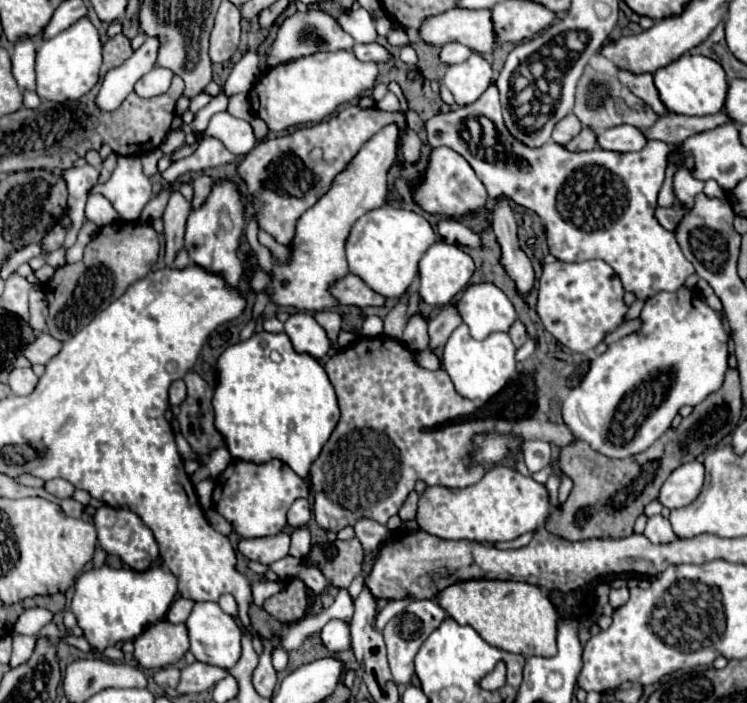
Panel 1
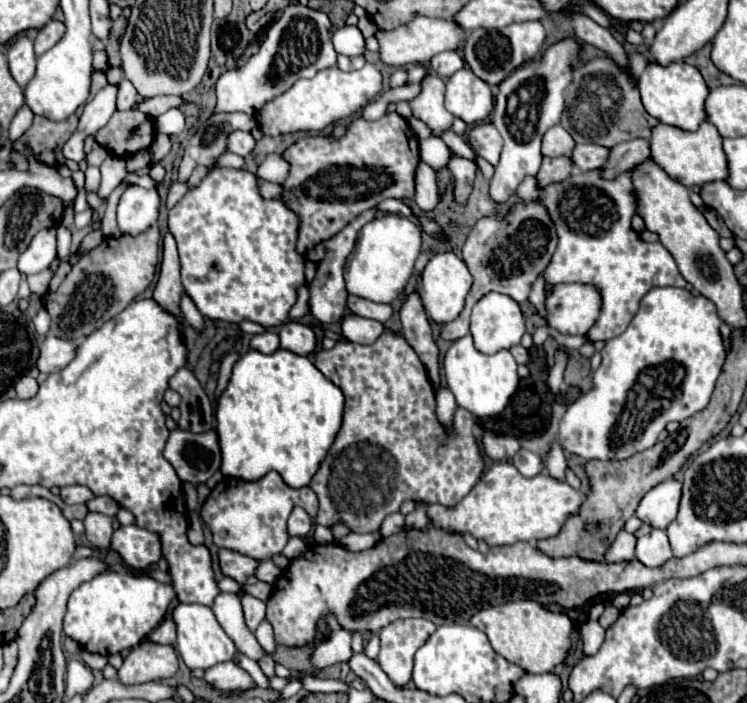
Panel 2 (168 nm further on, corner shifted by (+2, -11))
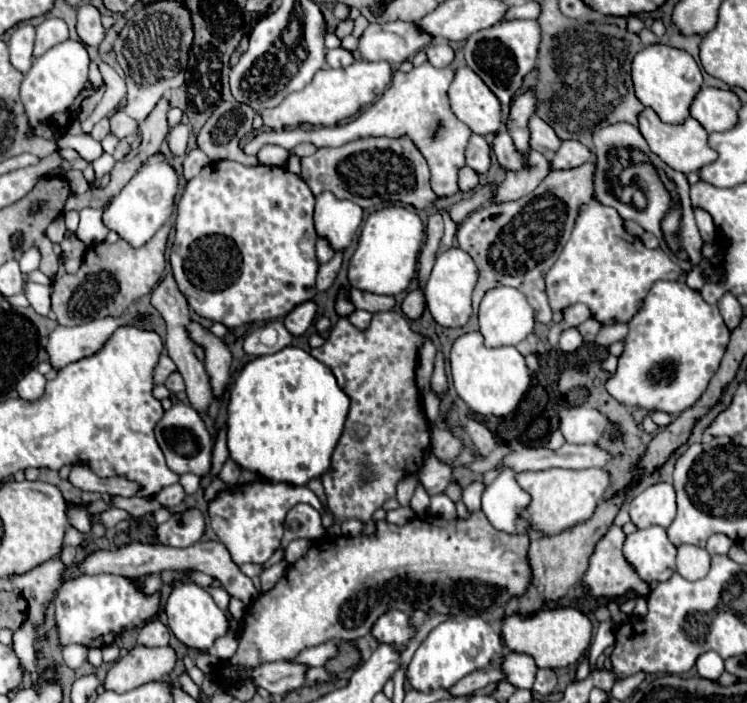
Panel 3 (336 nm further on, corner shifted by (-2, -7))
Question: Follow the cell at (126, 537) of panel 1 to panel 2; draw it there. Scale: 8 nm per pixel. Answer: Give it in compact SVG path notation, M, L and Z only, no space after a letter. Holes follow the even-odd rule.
M137 525L119 527L113 533L111 549L115 549L131 569L145 569L161 559L159 535Z

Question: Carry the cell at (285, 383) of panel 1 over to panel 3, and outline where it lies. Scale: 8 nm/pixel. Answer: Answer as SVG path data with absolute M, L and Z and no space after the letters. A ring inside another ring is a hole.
M285 347L275 355L257 357L243 367L231 389L231 399L227 405L229 455L241 469L247 469L261 479L273 483L283 481L289 485L307 485L311 479L317 479L323 475L323 471L327 471L331 453L343 431L349 403L351 399L337 385L331 369L303 349Z

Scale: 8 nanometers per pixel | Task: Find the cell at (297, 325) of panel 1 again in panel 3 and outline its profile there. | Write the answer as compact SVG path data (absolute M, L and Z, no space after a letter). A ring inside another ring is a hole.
M305 301L301 305L297 305L287 317L285 317L285 327L291 335L295 337L301 337L313 323L313 317L315 317L315 303L313 301Z

